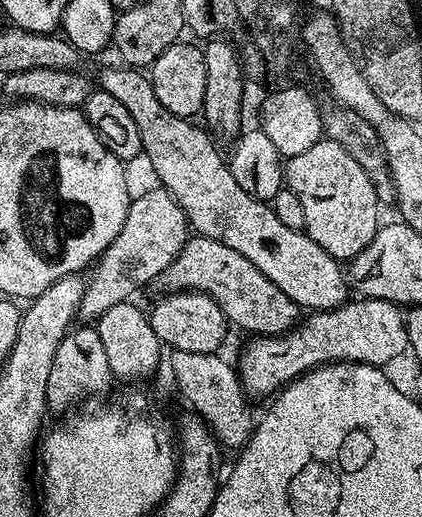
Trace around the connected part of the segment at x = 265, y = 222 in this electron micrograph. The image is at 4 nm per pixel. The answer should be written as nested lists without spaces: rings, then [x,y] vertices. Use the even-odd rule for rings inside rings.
[[[117,66],[102,72],[100,89],[111,92],[131,112],[131,120],[139,128],[144,157],[149,157],[149,166],[161,181],[158,183],[183,208],[190,227],[200,237],[219,240],[219,244],[235,248],[239,256],[247,256],[279,292],[287,292],[297,307],[306,306],[306,311],[316,312],[345,305],[351,287],[342,263],[319,248],[304,230],[282,224],[270,203],[247,196],[235,176],[231,176],[229,163],[217,151],[210,131],[200,125],[192,126],[190,119],[175,116],[175,112],[167,112],[159,96],[155,96],[153,79],[148,73]]]

